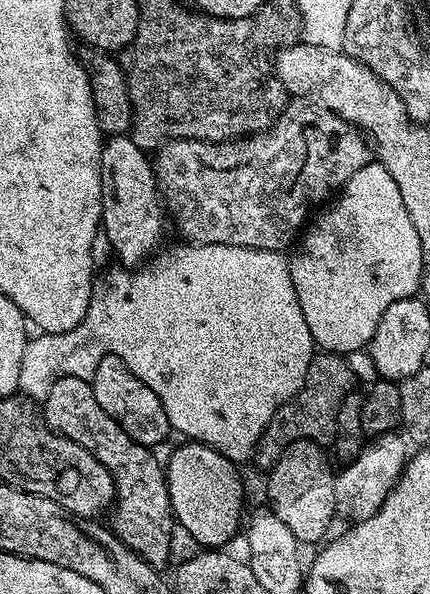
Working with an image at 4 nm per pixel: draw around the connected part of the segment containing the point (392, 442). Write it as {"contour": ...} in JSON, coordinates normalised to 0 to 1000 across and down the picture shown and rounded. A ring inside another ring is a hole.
{"contour":[[[912,726],[870,734],[851,744],[833,769],[805,781],[781,798],[777,813],[779,859],[793,869],[812,872],[814,879],[847,877],[893,850],[895,840],[919,823],[937,790],[951,774],[949,744],[926,727]]]}

